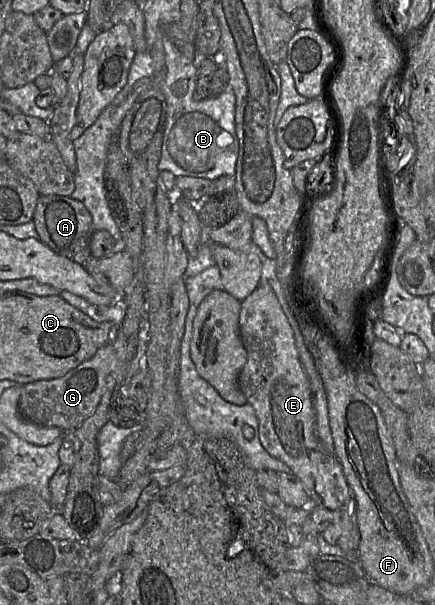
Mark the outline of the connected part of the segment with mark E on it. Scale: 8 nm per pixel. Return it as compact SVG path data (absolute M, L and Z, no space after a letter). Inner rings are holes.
M260 284L246 299L241 301L239 328L248 360L239 374L238 384L247 402L255 409L262 446L271 456L288 465L291 472L302 481L311 504L321 505L330 510L333 516L332 523L338 527L337 545L345 552L349 561L358 561L358 552L352 548L352 492L337 457L325 455L318 450L318 440L315 434L317 413L314 392L300 362L293 329L269 285Z

